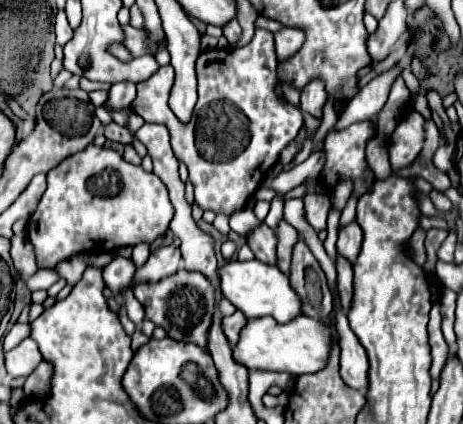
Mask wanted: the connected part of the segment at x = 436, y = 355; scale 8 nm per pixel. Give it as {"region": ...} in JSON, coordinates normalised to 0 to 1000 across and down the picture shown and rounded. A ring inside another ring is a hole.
{"region":[[[940,710],[935,715],[935,729],[931,729],[931,752],[927,752],[927,767],[922,767],[922,785],[927,785],[927,818],[931,823],[931,866],[929,882],[933,896],[946,894],[965,851],[965,809],[957,800],[957,785],[952,785],[952,738],[950,715]]]}

